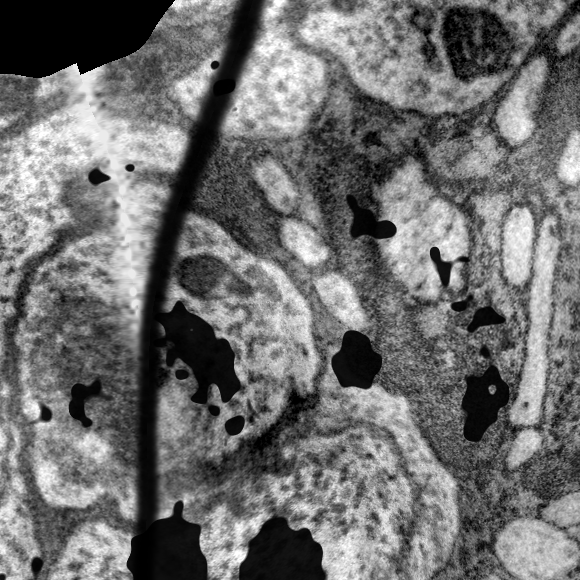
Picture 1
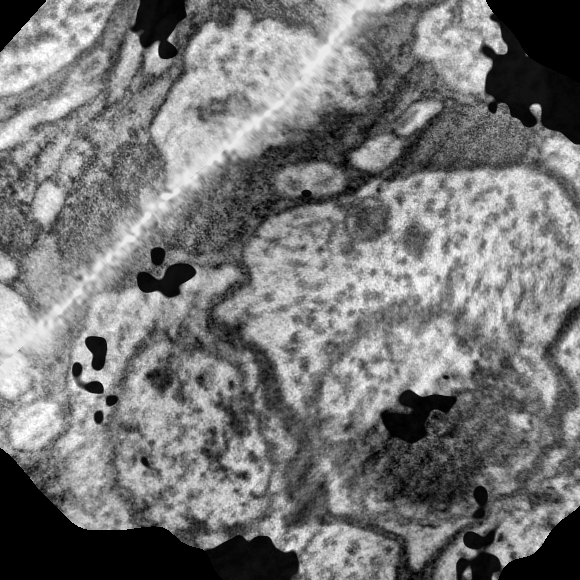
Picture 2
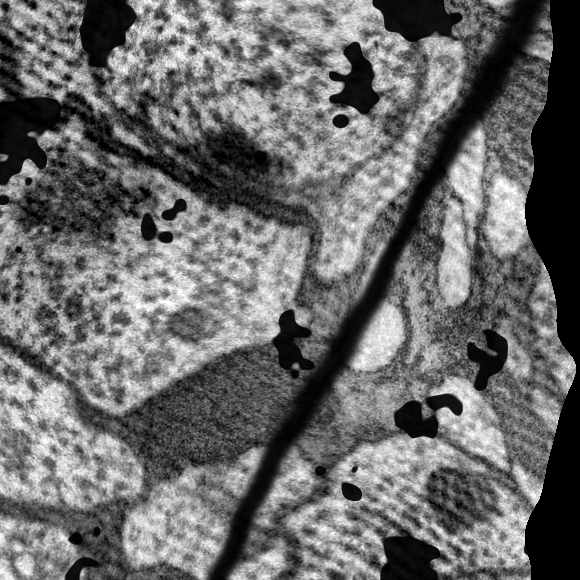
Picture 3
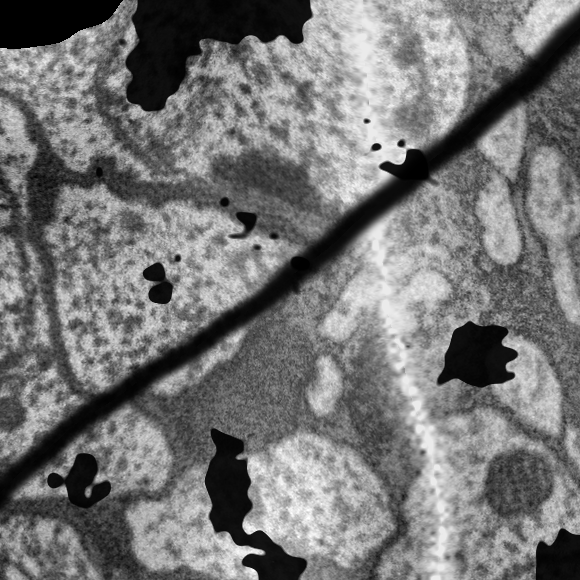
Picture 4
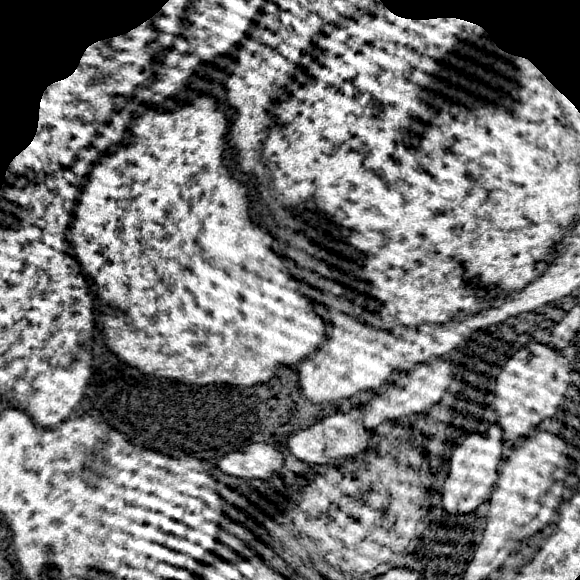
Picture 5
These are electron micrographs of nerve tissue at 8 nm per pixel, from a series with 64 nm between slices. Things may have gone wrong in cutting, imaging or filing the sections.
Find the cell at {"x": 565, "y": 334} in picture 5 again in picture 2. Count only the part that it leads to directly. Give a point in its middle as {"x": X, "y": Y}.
{"x": 49, "y": 200}

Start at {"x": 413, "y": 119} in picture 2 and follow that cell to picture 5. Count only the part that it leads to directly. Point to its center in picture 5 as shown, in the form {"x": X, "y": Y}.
{"x": 254, "y": 461}

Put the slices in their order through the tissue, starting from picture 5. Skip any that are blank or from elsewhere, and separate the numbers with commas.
5, 4, 3, 1, 2

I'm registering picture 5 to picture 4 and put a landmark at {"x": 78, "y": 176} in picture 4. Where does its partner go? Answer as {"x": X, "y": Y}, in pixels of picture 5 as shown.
{"x": 229, "y": 88}

